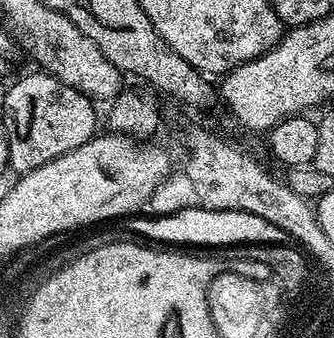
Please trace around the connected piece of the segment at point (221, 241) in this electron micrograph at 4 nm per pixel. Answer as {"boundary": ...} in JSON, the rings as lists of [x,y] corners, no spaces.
{"boundary":[[[198,205],[193,208],[183,208],[169,216],[143,216],[133,215],[126,220],[125,225],[131,232],[143,236],[140,238],[163,245],[170,245],[169,243],[209,245],[211,249],[218,249],[247,244],[282,245],[286,244],[289,239],[287,233],[274,226],[273,223],[268,223],[259,215],[252,215],[248,212],[217,211]]]}

